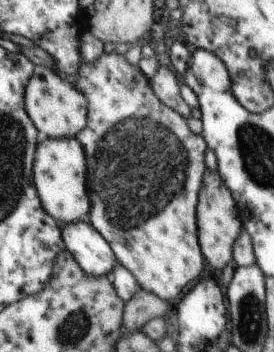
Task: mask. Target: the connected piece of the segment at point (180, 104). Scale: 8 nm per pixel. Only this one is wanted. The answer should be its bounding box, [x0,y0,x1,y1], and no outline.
[151,66,193,118]

